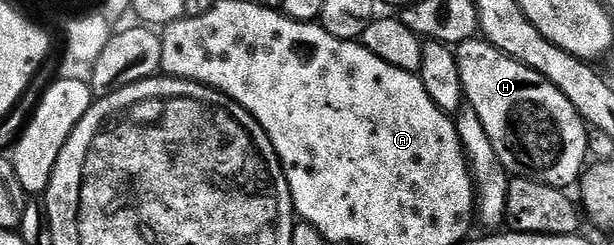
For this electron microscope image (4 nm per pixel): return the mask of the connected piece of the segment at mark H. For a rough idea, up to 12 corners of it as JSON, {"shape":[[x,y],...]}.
{"shape":[[462,42],[465,101],[503,168],[558,190],[587,165],[568,96],[491,42]]}

